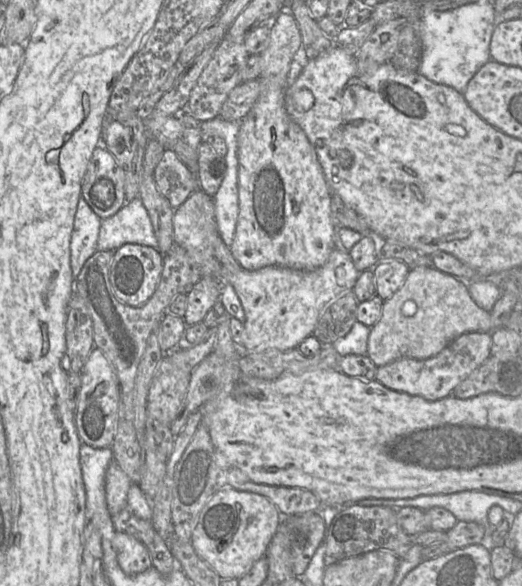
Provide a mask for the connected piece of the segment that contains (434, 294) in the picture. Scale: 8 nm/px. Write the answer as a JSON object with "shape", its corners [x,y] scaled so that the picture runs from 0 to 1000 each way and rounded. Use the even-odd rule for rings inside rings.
{"shape":[[[830,454],[797,456],[784,462],[764,495],[736,514],[730,541],[709,561],[703,608],[722,628],[768,611],[818,613],[839,604],[862,584],[889,568],[941,568],[941,565],[939,534],[906,514],[893,480],[847,466]]]}

